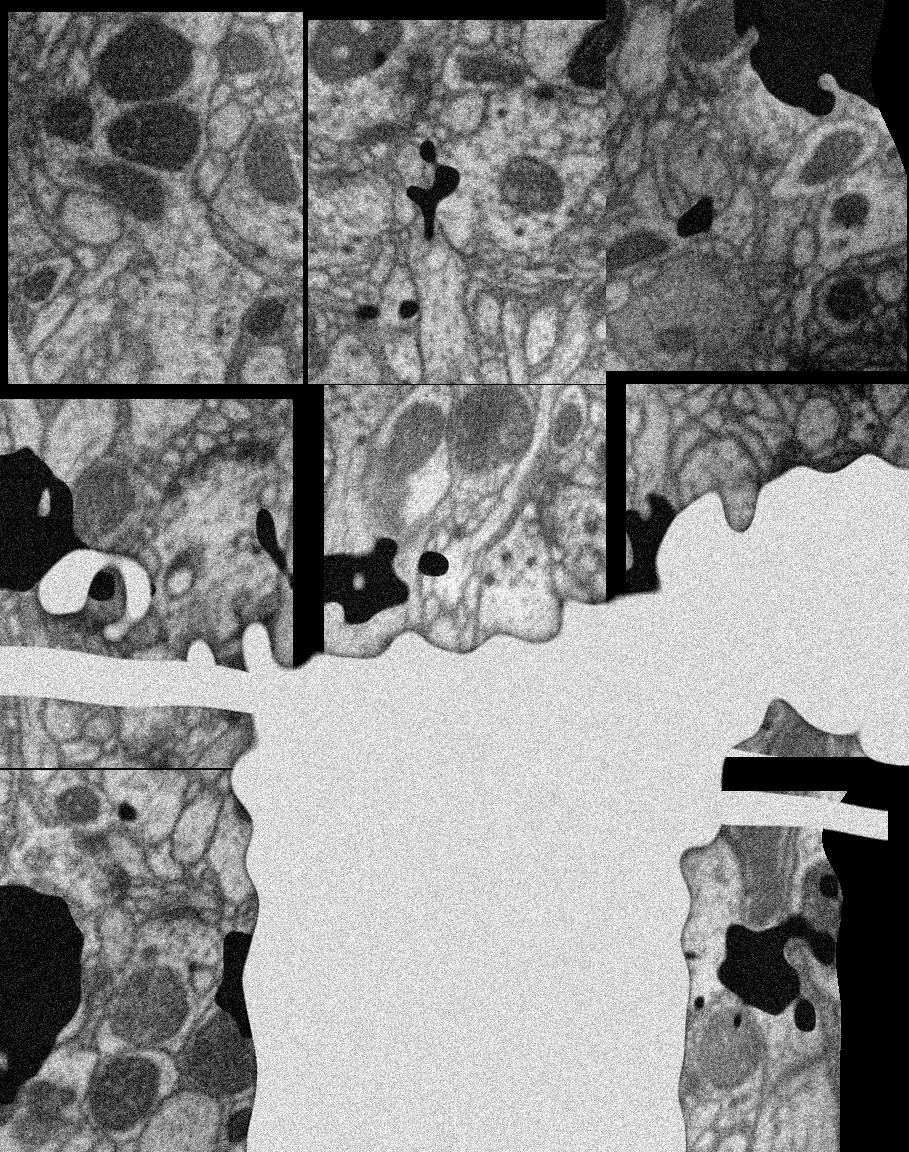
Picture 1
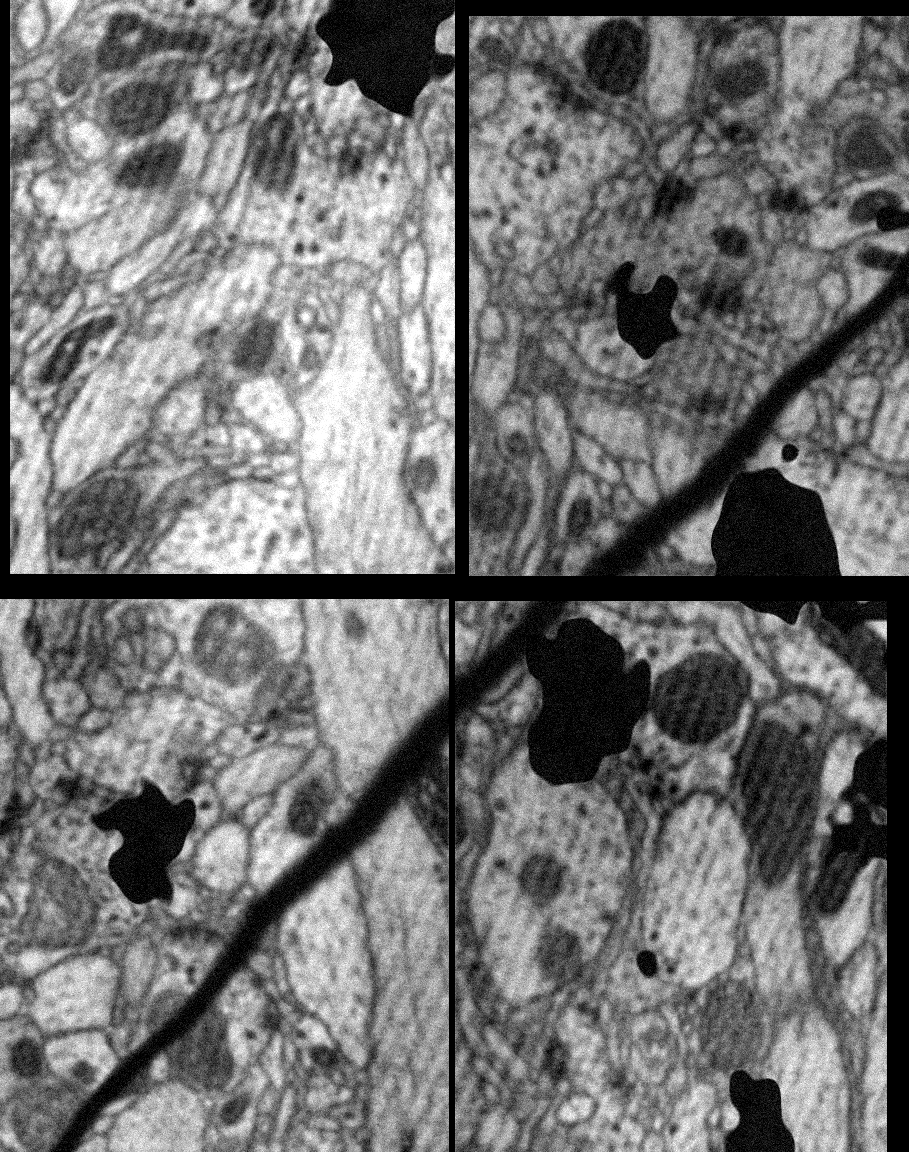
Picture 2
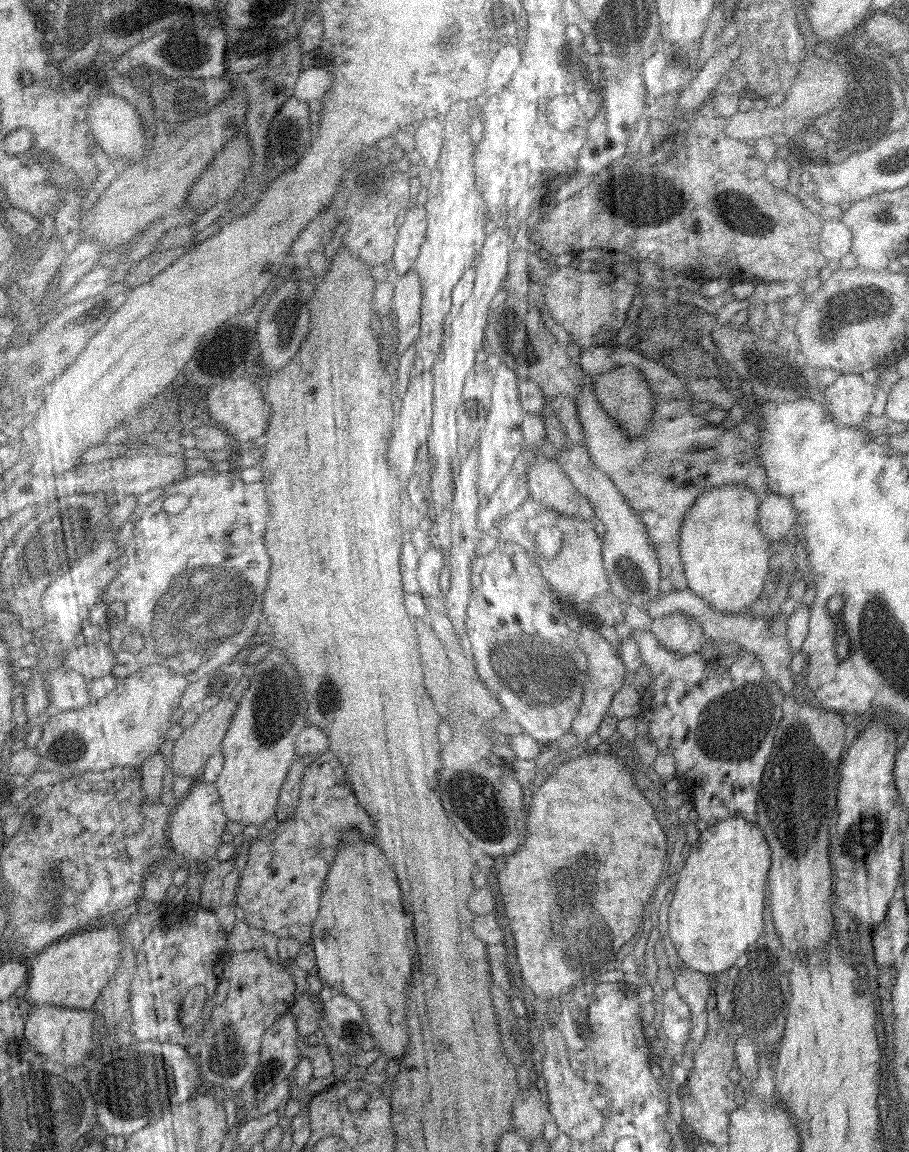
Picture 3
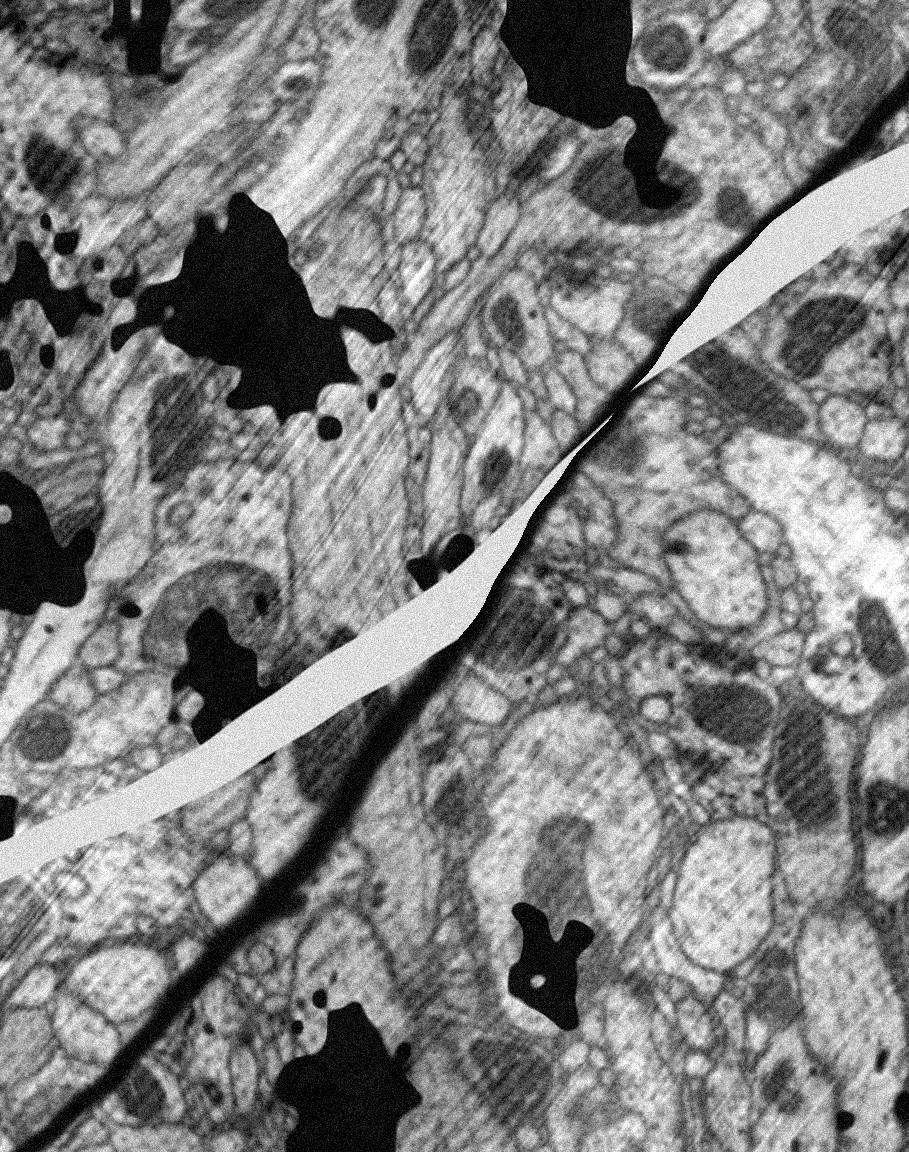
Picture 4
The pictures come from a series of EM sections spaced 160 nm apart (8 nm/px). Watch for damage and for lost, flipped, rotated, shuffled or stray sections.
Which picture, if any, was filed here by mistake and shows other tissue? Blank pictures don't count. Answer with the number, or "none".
none

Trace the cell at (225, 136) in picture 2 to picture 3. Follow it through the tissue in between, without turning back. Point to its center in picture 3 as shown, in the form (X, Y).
(220, 181)

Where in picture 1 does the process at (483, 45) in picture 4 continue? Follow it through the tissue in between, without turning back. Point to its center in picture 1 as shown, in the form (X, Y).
(463, 114)

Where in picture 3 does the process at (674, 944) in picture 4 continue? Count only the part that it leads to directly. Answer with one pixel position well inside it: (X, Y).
(693, 987)

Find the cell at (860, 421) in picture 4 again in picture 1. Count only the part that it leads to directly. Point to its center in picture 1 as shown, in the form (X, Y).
(818, 423)

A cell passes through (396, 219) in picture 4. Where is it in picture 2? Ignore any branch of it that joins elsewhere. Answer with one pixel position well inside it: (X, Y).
(411, 267)

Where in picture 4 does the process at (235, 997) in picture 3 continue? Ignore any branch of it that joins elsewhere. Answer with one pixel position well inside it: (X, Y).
(224, 1018)

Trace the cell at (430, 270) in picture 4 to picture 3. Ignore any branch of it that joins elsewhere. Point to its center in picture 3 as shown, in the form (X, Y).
(409, 292)

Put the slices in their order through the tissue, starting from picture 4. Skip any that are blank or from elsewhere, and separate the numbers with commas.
4, 3, 2, 1

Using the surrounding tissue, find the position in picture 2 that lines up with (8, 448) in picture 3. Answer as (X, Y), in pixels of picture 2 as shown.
(39, 429)

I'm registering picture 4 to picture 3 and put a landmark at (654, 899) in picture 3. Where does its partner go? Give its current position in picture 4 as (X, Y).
(657, 885)

